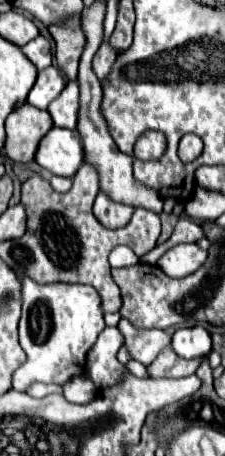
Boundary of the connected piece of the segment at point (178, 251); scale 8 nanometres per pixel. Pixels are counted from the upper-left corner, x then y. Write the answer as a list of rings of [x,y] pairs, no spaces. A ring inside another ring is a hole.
[[[181,243],[169,248],[157,262],[157,266],[171,278],[183,278],[195,272],[205,260],[208,252],[196,243]]]

